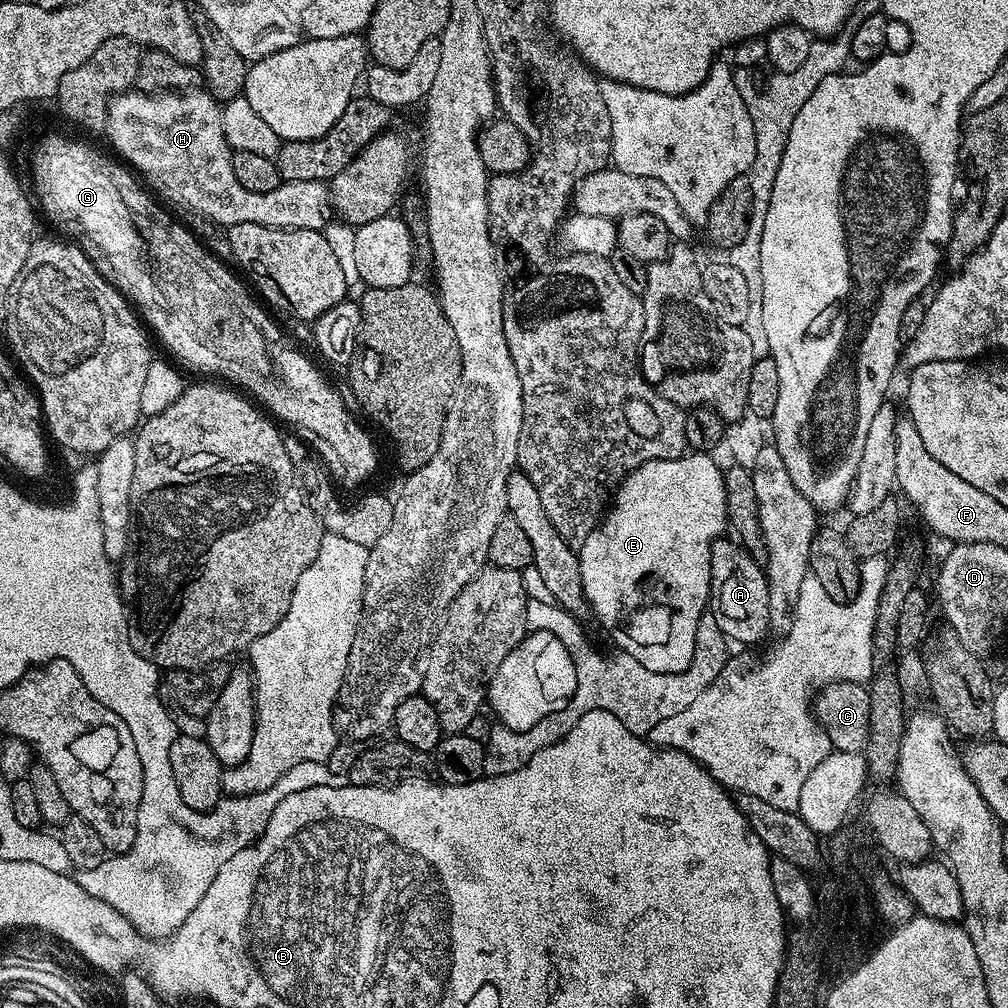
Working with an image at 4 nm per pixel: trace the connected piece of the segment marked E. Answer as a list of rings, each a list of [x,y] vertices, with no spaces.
[[[692,452],[678,458],[669,460],[651,460],[642,466],[638,466],[633,472],[629,472],[620,481],[607,509],[606,515],[599,525],[586,538],[584,545],[578,549],[580,557],[580,569],[582,570],[582,586],[588,599],[591,615],[600,619],[602,627],[608,631],[608,636],[617,645],[619,651],[633,656],[646,670],[655,672],[684,672],[690,666],[694,654],[698,651],[696,635],[698,634],[698,622],[706,615],[712,595],[712,575],[710,574],[710,554],[712,544],[721,539],[728,528],[728,511],[726,510],[726,486],[724,485],[725,469],[719,468],[712,461],[711,455],[702,452]]]

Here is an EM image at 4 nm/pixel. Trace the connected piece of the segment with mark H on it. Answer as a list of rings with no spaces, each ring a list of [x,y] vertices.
[[[121,90],[108,101],[106,136],[112,139],[113,146],[125,156],[123,159],[144,180],[146,178],[152,183],[150,188],[156,196],[158,194],[162,199],[169,200],[180,208],[189,208],[190,211],[197,212],[198,215],[205,216],[216,224],[231,226],[238,222],[258,222],[258,226],[271,228],[286,230],[305,228],[315,232],[321,231],[333,215],[329,185],[319,180],[310,182],[289,180],[269,192],[246,190],[246,186],[238,182],[238,174],[234,174],[232,161],[234,149],[224,136],[221,111],[221,105],[216,97],[207,90],[164,90],[155,95],[137,90]]]

